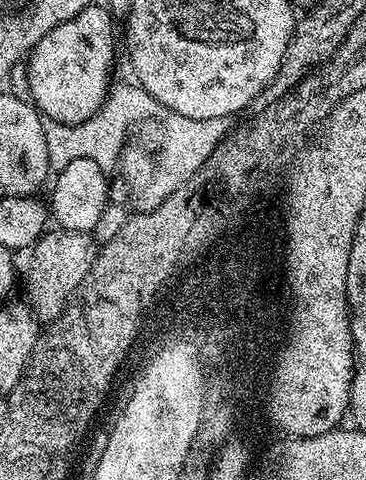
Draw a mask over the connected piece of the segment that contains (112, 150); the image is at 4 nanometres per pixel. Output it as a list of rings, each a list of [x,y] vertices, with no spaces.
[[[117,82],[108,89],[102,108],[89,120],[77,125],[65,125],[51,119],[44,121],[50,166],[52,171],[58,172],[74,160],[87,159],[93,160],[104,172],[111,172],[118,164],[129,136],[134,133],[139,136],[140,146],[133,152],[137,158],[131,170],[131,187],[125,193],[133,199],[133,206],[155,208],[161,198],[184,189],[187,182],[196,178],[212,152],[232,131],[233,122],[227,117],[193,120],[181,116],[165,108],[138,83]]]

